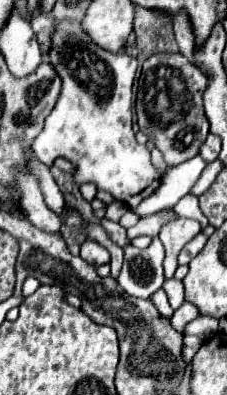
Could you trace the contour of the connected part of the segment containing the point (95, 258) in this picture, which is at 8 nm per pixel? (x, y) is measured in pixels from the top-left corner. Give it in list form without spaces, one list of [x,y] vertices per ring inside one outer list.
[[[87,239],[87,241],[81,245],[81,257],[83,257],[87,263],[95,265],[95,267],[105,265],[105,263],[111,261],[109,251],[107,251],[103,245],[99,245],[97,241],[93,241],[93,239]]]

